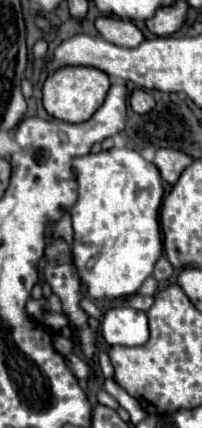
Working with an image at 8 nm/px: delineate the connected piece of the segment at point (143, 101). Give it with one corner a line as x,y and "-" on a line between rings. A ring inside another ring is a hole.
134,89
130,93
130,107
136,111
136,113
148,113
152,107
154,107
154,99
150,93
146,93
144,89

